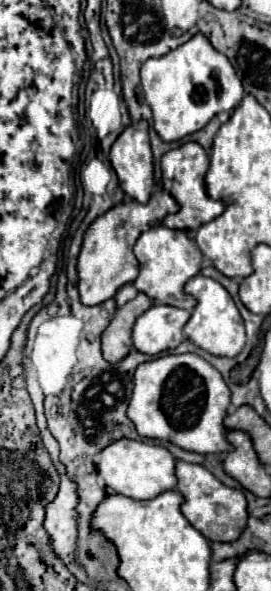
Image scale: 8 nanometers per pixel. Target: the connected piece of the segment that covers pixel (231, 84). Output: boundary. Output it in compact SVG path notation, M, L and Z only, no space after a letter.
M197 32L189 42L181 44L173 52L167 52L159 58L149 58L141 68L141 86L145 92L145 100L153 110L155 118L155 132L165 142L175 142L183 136L189 136L197 130L201 130L213 116L217 116L223 110L233 110L243 100L243 86L241 80L235 74L235 68L227 60L227 56L211 46L211 42Z

